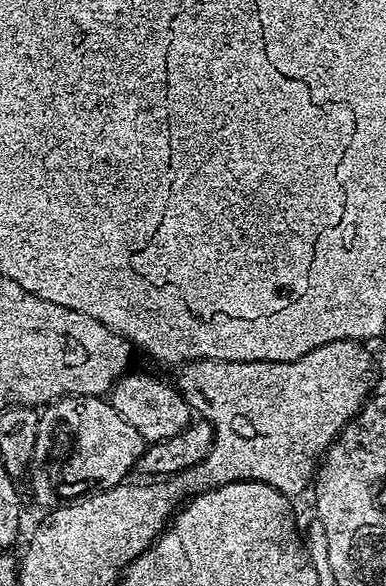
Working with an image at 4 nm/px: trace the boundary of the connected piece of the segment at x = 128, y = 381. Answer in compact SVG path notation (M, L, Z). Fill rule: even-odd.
M129 372L116 380L110 391L113 408L126 420L126 424L134 424L144 437L145 443L169 440L186 429L194 421L194 411L187 400L181 396L171 381L163 382L152 374L135 374Z

